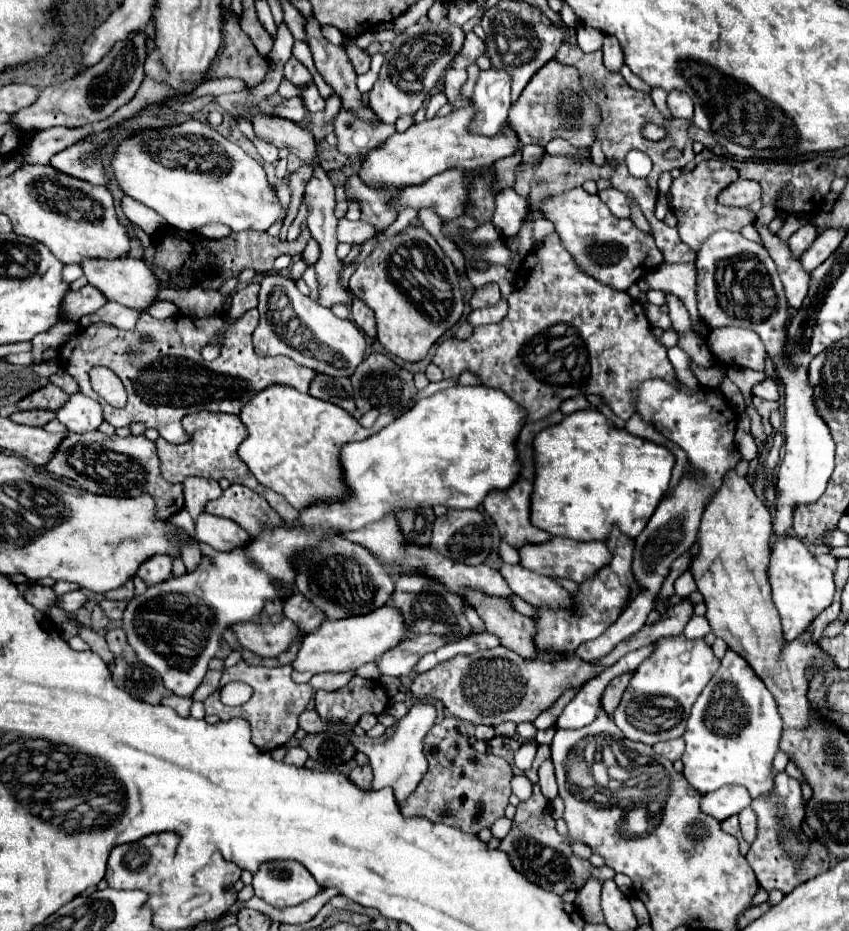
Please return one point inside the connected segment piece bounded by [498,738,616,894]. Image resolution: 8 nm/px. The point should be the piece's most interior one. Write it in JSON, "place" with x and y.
{"place":[535,847]}

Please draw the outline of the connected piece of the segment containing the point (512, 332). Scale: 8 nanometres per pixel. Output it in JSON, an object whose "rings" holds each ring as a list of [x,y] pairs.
{"rings":[[[556,232],[540,240],[540,244],[536,244],[536,248],[520,264],[508,304],[510,308],[502,322],[478,326],[468,340],[458,342],[450,338],[436,348],[432,362],[444,372],[444,378],[458,378],[466,370],[476,374],[482,380],[482,386],[498,388],[518,406],[522,406],[528,422],[548,418],[560,410],[564,400],[578,394],[600,394],[624,420],[634,414],[634,400],[638,398],[638,388],[642,382],[660,378],[674,386],[676,374],[666,354],[668,348],[652,334],[644,306],[626,292],[604,286],[596,278],[582,272],[574,256],[570,256],[570,252],[562,246]]]}

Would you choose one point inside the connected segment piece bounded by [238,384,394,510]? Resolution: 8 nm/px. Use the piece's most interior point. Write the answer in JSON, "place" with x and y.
{"place":[293,440]}

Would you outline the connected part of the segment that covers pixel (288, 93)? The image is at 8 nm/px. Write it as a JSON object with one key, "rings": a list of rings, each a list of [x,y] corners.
{"rings":[[[284,78],[284,80],[280,82],[278,94],[280,94],[282,98],[286,98],[286,100],[288,100],[288,98],[292,98],[292,96],[300,96],[300,94],[302,94],[302,88],[300,88],[300,86],[294,86],[290,80],[286,80],[286,78]]]}

